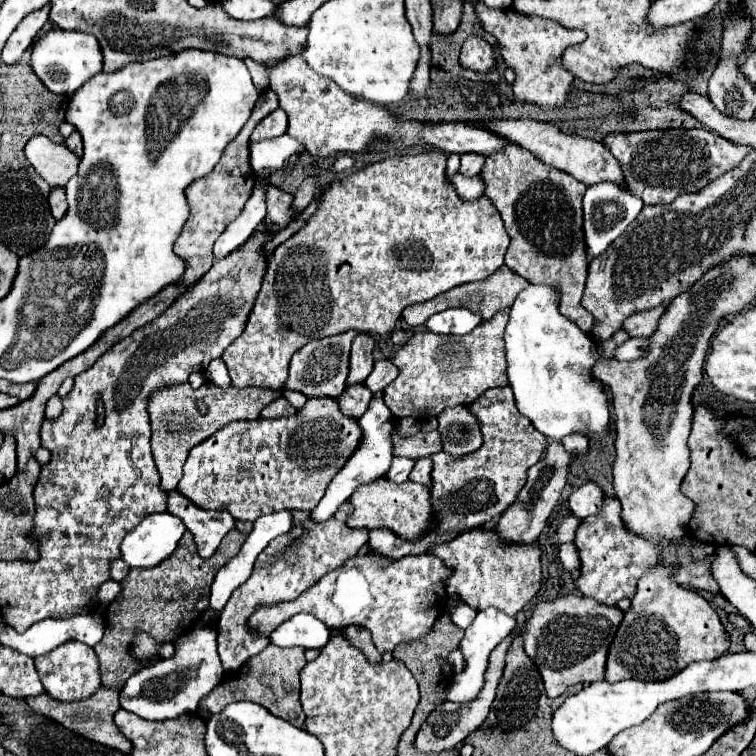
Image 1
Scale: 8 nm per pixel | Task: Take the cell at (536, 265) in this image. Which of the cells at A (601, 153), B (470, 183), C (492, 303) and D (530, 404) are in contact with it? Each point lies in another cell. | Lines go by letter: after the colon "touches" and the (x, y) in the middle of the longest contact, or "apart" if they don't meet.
A: touches (549, 165)
B: touches (483, 184)
C: touches (517, 273)
D: touches (559, 308)

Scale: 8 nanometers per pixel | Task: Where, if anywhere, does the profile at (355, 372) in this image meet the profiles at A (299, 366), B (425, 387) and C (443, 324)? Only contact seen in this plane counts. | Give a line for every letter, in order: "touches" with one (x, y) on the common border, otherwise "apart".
A: touches (349, 359)
B: apart
C: apart

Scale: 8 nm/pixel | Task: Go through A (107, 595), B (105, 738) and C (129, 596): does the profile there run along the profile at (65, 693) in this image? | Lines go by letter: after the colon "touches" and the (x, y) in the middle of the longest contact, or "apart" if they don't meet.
A: apart
B: touches (73, 700)
C: touches (99, 665)

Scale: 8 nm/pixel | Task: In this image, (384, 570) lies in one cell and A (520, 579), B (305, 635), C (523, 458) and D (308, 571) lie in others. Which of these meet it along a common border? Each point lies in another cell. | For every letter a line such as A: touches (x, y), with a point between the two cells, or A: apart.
A: touches (445, 565)
B: touches (303, 612)
C: touches (400, 557)
D: touches (292, 600)

